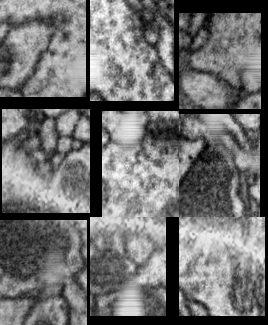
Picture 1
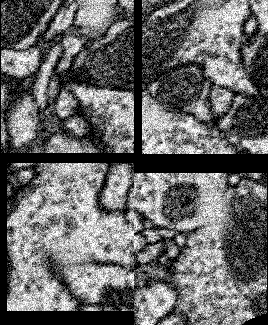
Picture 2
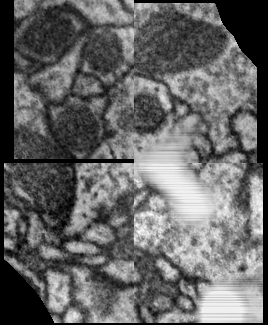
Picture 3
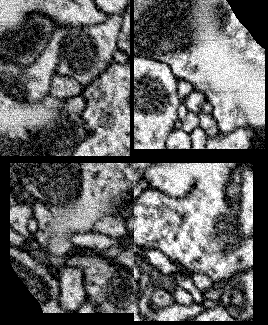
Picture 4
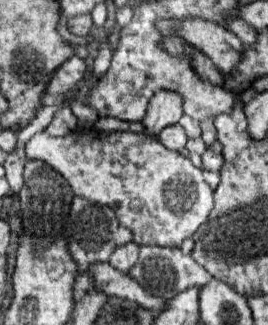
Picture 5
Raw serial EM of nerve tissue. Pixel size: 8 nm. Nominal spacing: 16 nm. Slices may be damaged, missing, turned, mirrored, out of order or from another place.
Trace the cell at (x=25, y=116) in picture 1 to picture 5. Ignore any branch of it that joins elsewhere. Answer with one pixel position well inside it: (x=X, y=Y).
(x=259, y=111)

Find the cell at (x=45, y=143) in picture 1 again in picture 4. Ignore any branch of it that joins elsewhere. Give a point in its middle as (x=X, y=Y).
(x=208, y=125)

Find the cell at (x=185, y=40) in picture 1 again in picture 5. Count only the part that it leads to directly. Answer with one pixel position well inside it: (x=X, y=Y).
(x=79, y=25)

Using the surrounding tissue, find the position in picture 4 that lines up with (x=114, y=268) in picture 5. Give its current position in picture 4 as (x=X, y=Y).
(x=49, y=84)

